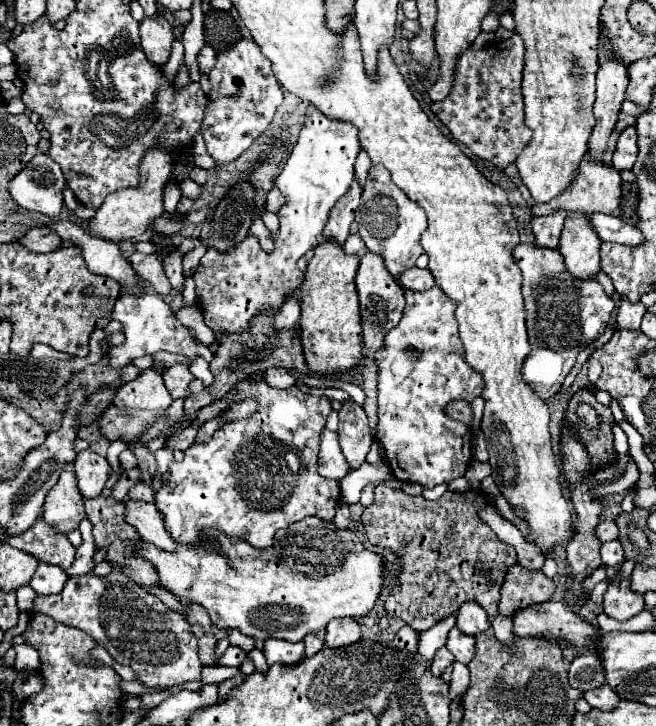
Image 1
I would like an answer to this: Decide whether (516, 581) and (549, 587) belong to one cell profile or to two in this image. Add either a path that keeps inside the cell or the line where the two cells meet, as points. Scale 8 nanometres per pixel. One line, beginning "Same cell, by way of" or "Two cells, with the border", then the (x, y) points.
Same cell, by way of (548, 585)

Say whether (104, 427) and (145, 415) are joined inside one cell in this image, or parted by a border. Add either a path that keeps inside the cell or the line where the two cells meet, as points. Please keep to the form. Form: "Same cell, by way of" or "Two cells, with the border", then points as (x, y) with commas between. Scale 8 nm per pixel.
Same cell, by way of (124, 429)

